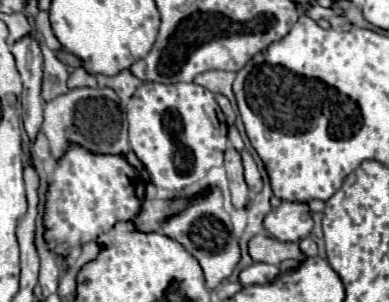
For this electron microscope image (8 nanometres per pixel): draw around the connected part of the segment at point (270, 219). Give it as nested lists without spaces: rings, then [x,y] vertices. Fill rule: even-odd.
[[[281,203],[265,215],[263,227],[283,243],[299,243],[311,235],[313,219],[307,203]]]

